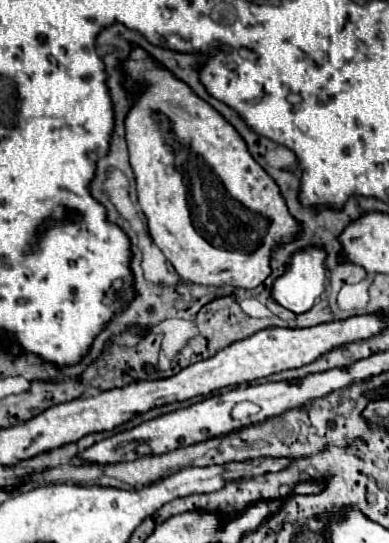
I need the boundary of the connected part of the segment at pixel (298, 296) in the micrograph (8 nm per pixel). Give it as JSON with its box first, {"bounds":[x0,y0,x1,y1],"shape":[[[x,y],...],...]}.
{"bounds":[273,248,327,314],"shape":[[[307,248],[303,252],[297,252],[287,272],[275,280],[273,298],[295,314],[307,312],[323,294],[323,280],[327,274],[323,260],[323,250]]]}

